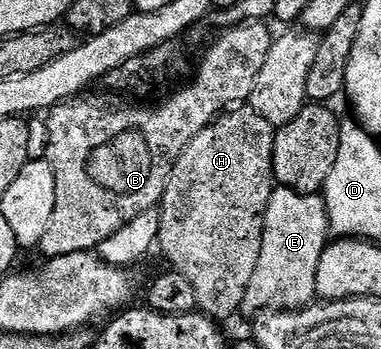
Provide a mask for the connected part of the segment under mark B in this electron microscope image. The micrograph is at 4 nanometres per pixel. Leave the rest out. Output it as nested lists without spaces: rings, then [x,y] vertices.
[[[250,21],[222,30],[218,34],[221,36],[206,49],[197,67],[197,76],[158,107],[124,107],[113,99],[100,99],[90,94],[67,99],[48,112],[49,148],[45,150],[45,159],[54,169],[55,207],[39,244],[39,251],[45,254],[46,260],[73,253],[73,233],[77,235],[80,251],[100,248],[107,237],[119,233],[119,229],[139,217],[139,213],[160,204],[171,169],[183,149],[187,149],[187,145],[191,145],[207,125],[214,123],[217,116],[244,104],[251,97],[255,77],[259,77],[259,69],[263,69],[263,61],[267,61],[267,53],[275,38],[274,32],[269,32],[265,26],[264,22]]]

